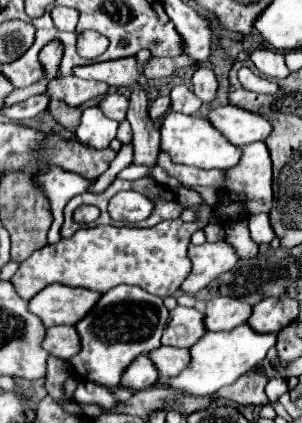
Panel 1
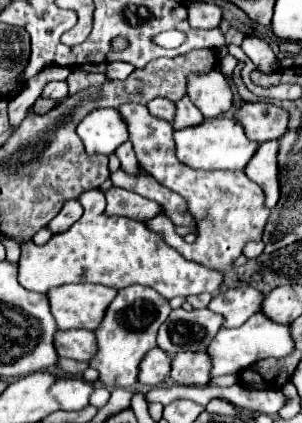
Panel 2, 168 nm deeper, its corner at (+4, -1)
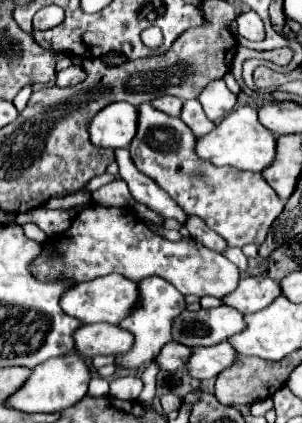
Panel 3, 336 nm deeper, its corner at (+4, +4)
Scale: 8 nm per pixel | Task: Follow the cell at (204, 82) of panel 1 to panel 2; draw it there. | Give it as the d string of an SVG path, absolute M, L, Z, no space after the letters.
M218 69L204 75L188 75L188 97L206 119L226 113L232 105L232 89Z

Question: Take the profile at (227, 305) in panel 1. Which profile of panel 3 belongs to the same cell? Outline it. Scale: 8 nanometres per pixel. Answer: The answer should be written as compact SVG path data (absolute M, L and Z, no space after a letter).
M248 276L240 280L238 288L228 294L228 298L224 296L224 304L234 306L242 314L252 314L270 306L280 294L280 282L268 276Z

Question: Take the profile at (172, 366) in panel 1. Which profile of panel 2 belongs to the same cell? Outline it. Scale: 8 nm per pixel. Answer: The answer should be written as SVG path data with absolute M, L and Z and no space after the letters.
M180 353L172 357L170 377L180 385L206 385L210 371L210 357L206 353Z

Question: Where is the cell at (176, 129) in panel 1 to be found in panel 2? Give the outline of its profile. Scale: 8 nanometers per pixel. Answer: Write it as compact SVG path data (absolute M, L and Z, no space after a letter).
M216 117L206 119L198 127L184 127L174 131L176 141L176 155L178 159L194 169L228 169L228 171L240 171L246 167L246 163L252 159L252 155L258 149L258 143L250 141L244 135L242 125L236 123L232 117Z

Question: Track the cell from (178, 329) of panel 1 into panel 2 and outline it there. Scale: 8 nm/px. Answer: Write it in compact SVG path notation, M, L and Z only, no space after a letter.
M174 309L158 331L158 347L170 357L180 351L206 351L218 329L222 317L210 309Z

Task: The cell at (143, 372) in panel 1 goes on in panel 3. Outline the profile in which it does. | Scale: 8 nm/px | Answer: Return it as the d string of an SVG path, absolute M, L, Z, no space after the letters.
M168 342L160 354L158 354L158 364L162 370L178 370L188 364L188 358L192 356L192 348L184 346L180 342Z

